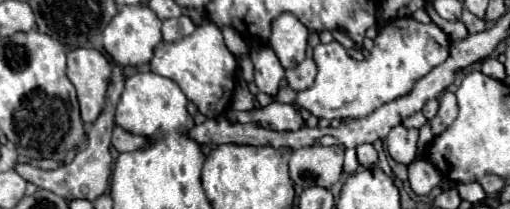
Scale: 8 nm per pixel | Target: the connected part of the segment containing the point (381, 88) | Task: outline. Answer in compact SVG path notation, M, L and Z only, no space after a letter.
M399 17L385 25L375 37L375 47L365 61L351 59L337 41L327 45L319 43L313 51L319 69L315 85L307 91L299 91L297 103L321 119L367 117L379 105L409 93L417 79L425 77L435 65L441 65L447 59L447 53L449 37L435 23L423 25L411 17Z

